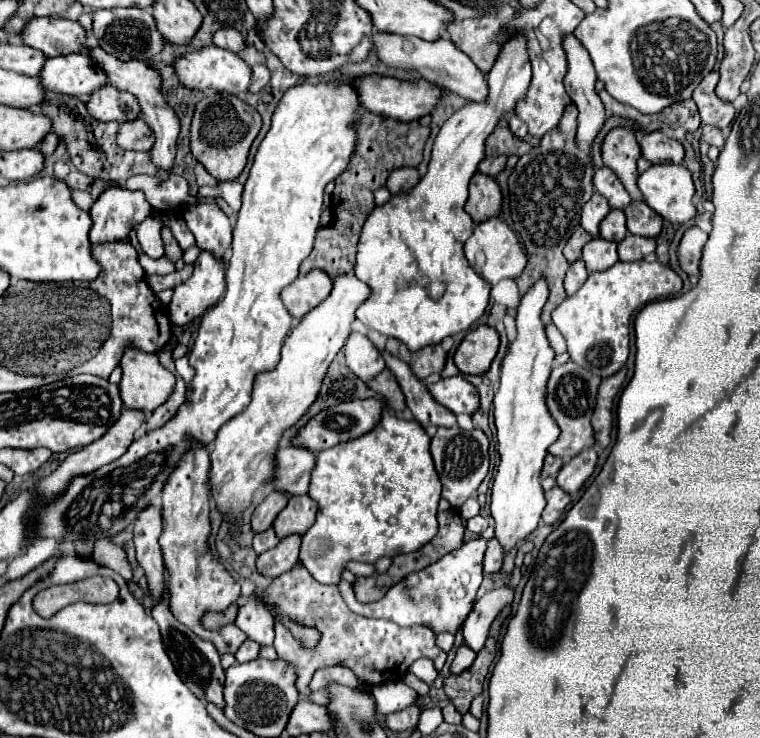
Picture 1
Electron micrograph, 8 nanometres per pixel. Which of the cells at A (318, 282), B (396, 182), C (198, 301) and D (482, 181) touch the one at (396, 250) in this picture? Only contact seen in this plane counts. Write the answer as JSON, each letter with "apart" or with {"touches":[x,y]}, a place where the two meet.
{"A":"apart","B":{"touches":[408,188]},"C":"apart","D":{"touches":[467,199]}}

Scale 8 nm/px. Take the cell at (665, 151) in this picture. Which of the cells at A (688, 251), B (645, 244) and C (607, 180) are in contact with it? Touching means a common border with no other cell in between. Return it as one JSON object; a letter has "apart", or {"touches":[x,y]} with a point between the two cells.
{"A":"apart","B":"apart","C":"apart"}

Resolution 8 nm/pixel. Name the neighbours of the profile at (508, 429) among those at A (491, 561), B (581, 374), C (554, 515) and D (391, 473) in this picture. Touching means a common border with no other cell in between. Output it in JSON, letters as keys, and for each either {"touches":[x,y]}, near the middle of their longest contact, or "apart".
{"A":{"touches":[500,545]},"B":{"touches":[549,411]},"C":{"touches":[545,506]},"D":"apart"}

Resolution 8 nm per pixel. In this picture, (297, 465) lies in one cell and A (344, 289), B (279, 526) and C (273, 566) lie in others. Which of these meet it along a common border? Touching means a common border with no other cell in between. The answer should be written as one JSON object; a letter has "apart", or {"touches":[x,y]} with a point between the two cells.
{"A":{"touches":[274,466]},"B":{"touches":[297,494]},"C":"apart"}

